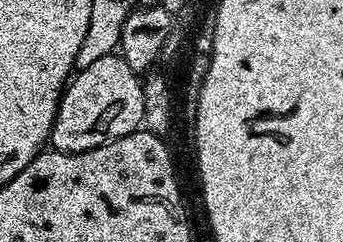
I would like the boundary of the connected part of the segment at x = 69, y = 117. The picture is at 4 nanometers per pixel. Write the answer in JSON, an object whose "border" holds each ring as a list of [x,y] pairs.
{"border":[[[112,53],[82,68],[68,82],[59,100],[49,143],[56,151],[81,153],[140,130],[144,119],[140,72],[129,69],[122,54]]]}

